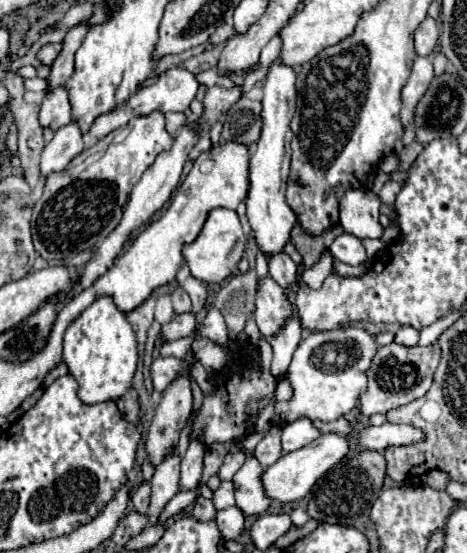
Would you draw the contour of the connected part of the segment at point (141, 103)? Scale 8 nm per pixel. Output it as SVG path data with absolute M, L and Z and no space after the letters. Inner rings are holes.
M172 67L172 69L168 69L166 73L160 75L158 83L136 91L124 105L118 105L116 109L112 109L112 113L102 113L100 117L96 117L96 121L88 129L88 135L92 139L100 139L100 137L108 135L110 131L126 125L128 119L132 119L136 115L146 115L146 113L150 113L154 109L160 109L164 113L168 113L168 111L186 111L190 107L192 99L196 97L196 91L198 91L198 81L194 79L194 75L190 71L186 71L186 69Z

